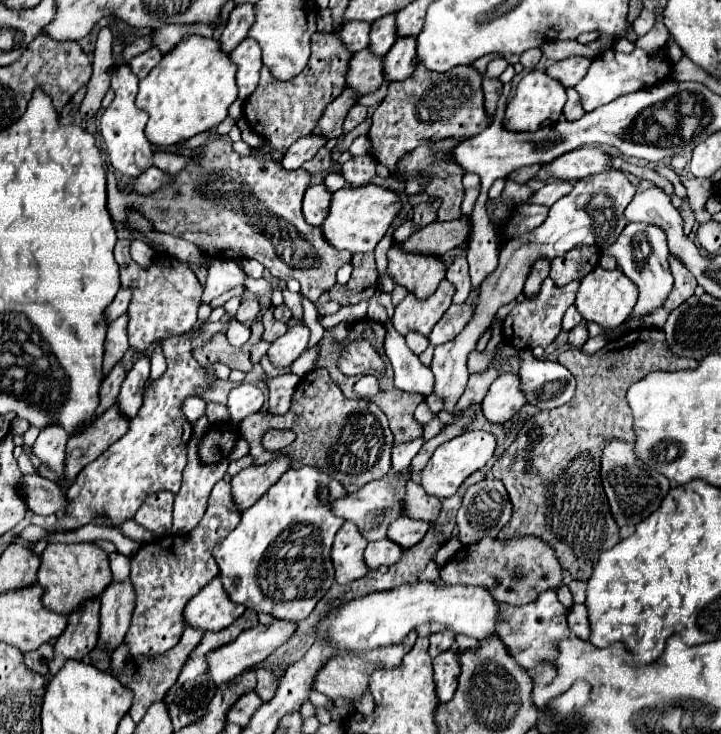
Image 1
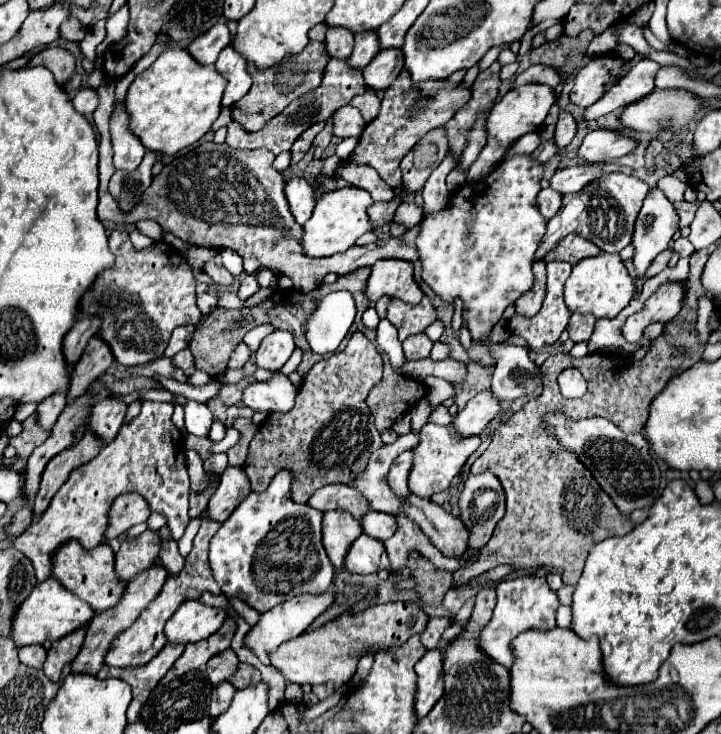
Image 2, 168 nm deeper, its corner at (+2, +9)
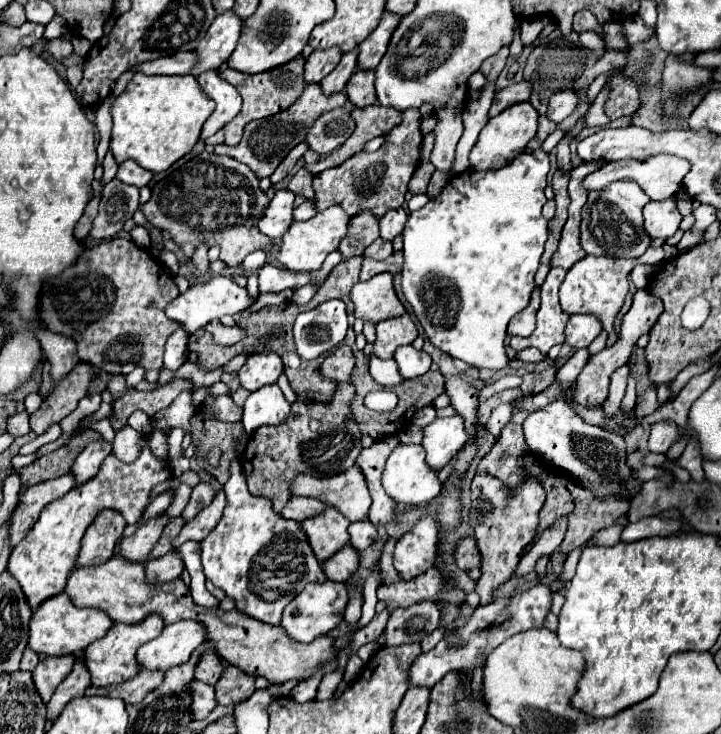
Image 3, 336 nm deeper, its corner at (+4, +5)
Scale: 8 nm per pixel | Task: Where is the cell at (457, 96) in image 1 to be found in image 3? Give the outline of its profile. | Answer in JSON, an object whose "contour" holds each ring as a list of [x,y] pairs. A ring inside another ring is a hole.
{"contour":[[[417,108],[401,110],[401,124],[397,124],[387,136],[383,146],[377,152],[355,154],[345,160],[341,166],[329,168],[315,176],[313,190],[317,200],[317,210],[329,208],[333,204],[343,206],[349,216],[355,216],[359,210],[371,210],[379,218],[389,208],[399,208],[405,202],[407,182],[419,164],[419,142],[421,134],[421,112]]]}

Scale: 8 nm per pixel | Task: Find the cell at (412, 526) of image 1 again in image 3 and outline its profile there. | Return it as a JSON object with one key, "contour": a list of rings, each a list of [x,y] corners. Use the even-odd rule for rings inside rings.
{"contour":[[[361,520],[361,522],[353,522],[349,526],[349,544],[355,546],[357,550],[365,550],[367,546],[371,546],[377,540],[377,526],[373,526],[369,520]]]}

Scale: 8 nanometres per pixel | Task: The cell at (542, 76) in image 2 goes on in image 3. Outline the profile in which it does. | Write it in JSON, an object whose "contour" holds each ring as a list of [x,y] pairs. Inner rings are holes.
{"contour":[[[521,80],[521,82],[513,82],[509,84],[507,88],[499,90],[495,100],[493,100],[493,106],[489,110],[489,116],[497,116],[499,112],[503,112],[507,106],[511,104],[517,104],[517,102],[527,102],[531,98],[531,90],[533,90],[533,84],[529,80]]]}

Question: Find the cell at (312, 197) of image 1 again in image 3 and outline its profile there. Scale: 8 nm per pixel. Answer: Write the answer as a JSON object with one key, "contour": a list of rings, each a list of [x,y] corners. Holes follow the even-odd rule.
{"contour":[[[287,188],[277,190],[271,200],[271,206],[267,208],[267,214],[259,220],[259,230],[273,240],[281,240],[283,234],[295,222],[293,202],[295,202],[295,194],[291,190],[287,190]]]}

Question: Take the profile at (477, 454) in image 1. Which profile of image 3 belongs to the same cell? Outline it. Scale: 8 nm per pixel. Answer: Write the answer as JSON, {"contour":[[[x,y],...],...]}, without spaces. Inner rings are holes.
{"contour":[[[401,444],[393,450],[383,472],[383,488],[387,490],[387,494],[391,494],[391,498],[395,498],[395,502],[413,506],[425,504],[441,492],[441,486],[443,482],[439,480],[439,470],[429,468],[429,464],[425,462],[425,448],[421,444]]]}

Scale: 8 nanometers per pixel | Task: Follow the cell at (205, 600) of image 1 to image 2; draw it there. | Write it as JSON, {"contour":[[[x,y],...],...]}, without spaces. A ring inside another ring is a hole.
{"contour":[[[199,600],[183,602],[165,624],[165,638],[169,644],[189,644],[209,638],[225,622],[225,612],[205,606]]]}

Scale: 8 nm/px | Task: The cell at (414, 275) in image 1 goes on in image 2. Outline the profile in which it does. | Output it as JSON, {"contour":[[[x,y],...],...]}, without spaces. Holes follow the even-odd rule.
{"contour":[[[381,260],[371,268],[369,282],[365,286],[369,302],[377,302],[381,296],[403,300],[407,304],[419,304],[423,298],[421,288],[413,280],[413,264],[405,260]]]}

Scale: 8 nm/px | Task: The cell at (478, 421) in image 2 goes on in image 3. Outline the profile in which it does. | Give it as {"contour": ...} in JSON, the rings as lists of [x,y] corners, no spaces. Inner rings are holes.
{"contour":[[[455,414],[451,418],[437,418],[429,426],[423,428],[423,448],[427,452],[427,464],[441,470],[465,444],[467,444],[467,428],[465,420]]]}

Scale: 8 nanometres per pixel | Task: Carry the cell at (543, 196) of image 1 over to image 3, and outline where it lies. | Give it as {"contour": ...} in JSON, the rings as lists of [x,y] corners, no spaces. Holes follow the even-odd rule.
{"contour":[[[655,154],[655,156],[649,156],[647,160],[619,160],[619,162],[609,162],[609,164],[601,166],[599,170],[591,172],[589,176],[585,176],[583,188],[585,190],[601,190],[615,180],[633,180],[643,188],[643,192],[651,200],[665,200],[665,198],[671,198],[673,194],[677,194],[687,170],[689,170],[689,162],[683,158],[675,158],[671,154]]]}

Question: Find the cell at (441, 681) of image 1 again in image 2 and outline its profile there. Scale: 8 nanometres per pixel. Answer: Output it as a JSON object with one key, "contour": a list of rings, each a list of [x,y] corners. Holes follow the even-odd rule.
{"contour":[[[429,650],[415,666],[417,692],[415,692],[415,714],[423,718],[435,706],[443,694],[443,656],[441,652]]]}

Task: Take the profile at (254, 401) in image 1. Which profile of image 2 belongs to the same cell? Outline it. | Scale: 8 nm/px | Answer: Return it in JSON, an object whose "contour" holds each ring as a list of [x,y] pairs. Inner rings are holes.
{"contour":[[[281,372],[269,380],[253,382],[243,390],[243,402],[253,412],[286,413],[294,406],[297,387]]]}

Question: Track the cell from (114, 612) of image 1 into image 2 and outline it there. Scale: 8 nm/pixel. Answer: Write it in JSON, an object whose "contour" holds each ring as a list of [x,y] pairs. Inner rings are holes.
{"contour":[[[143,532],[137,538],[125,538],[115,560],[115,570],[121,580],[131,580],[145,568],[157,562],[161,538],[159,532]]]}

